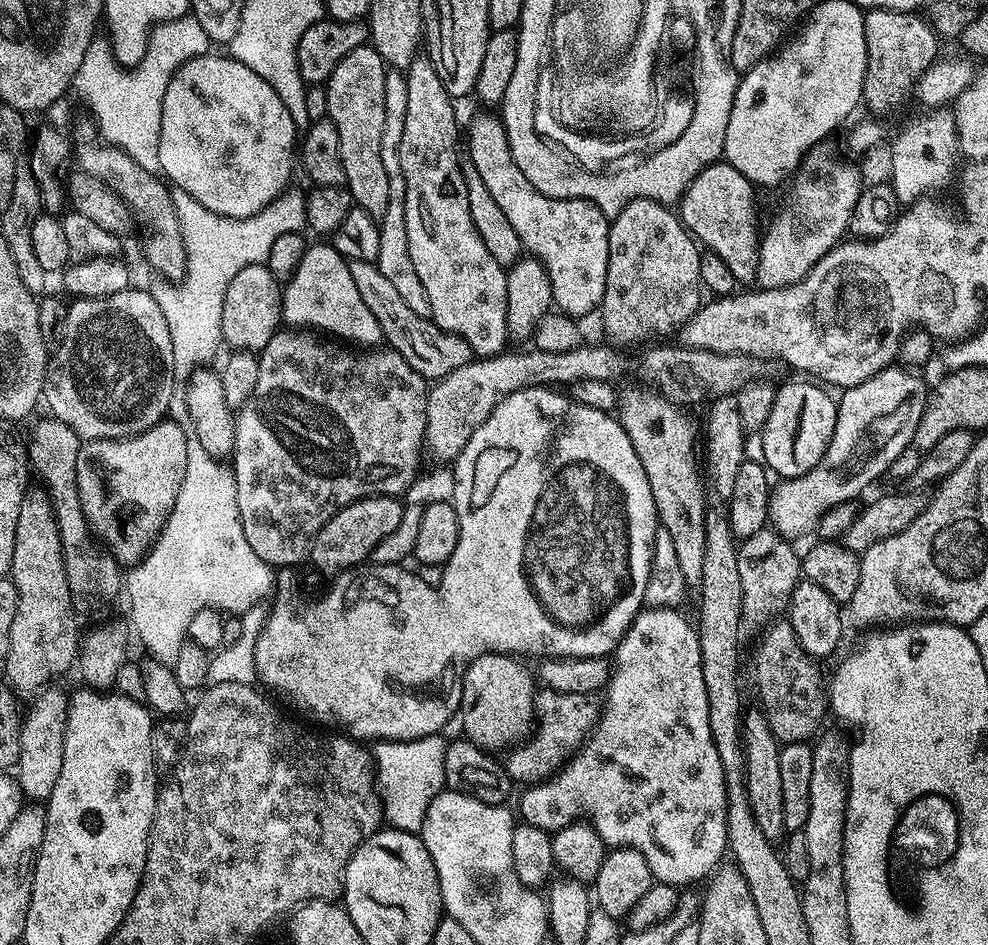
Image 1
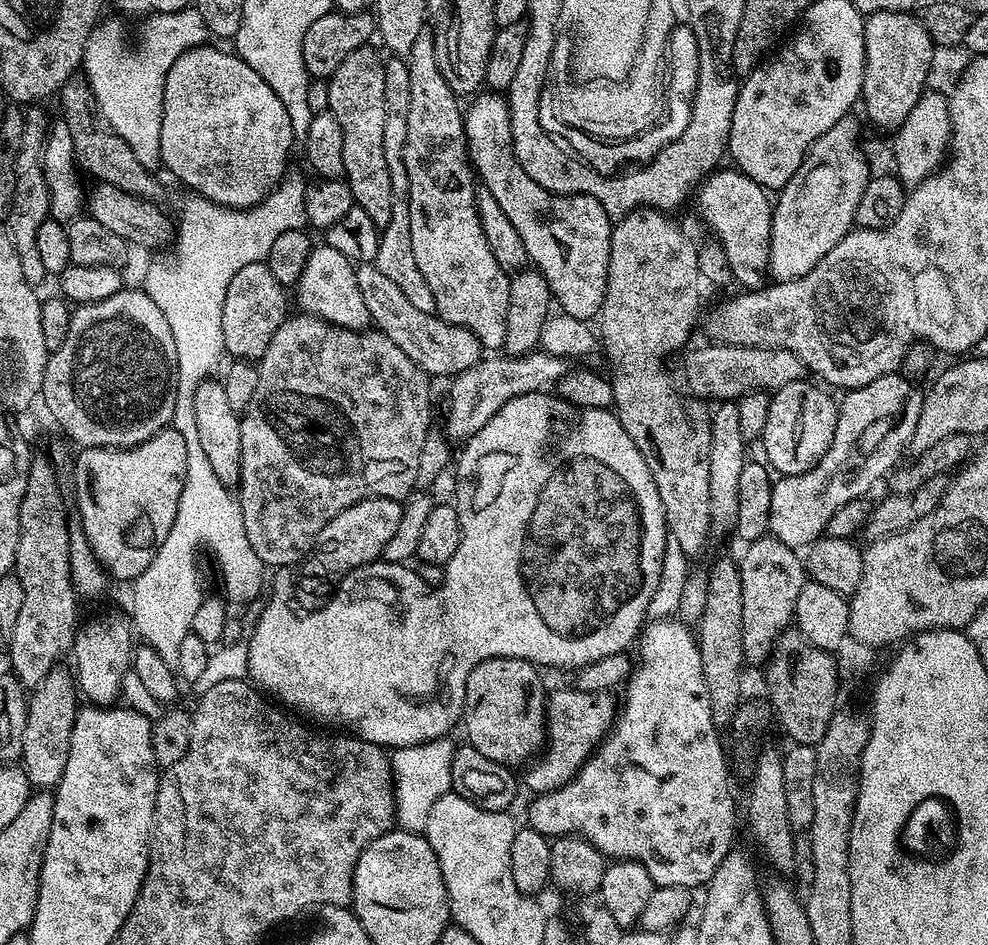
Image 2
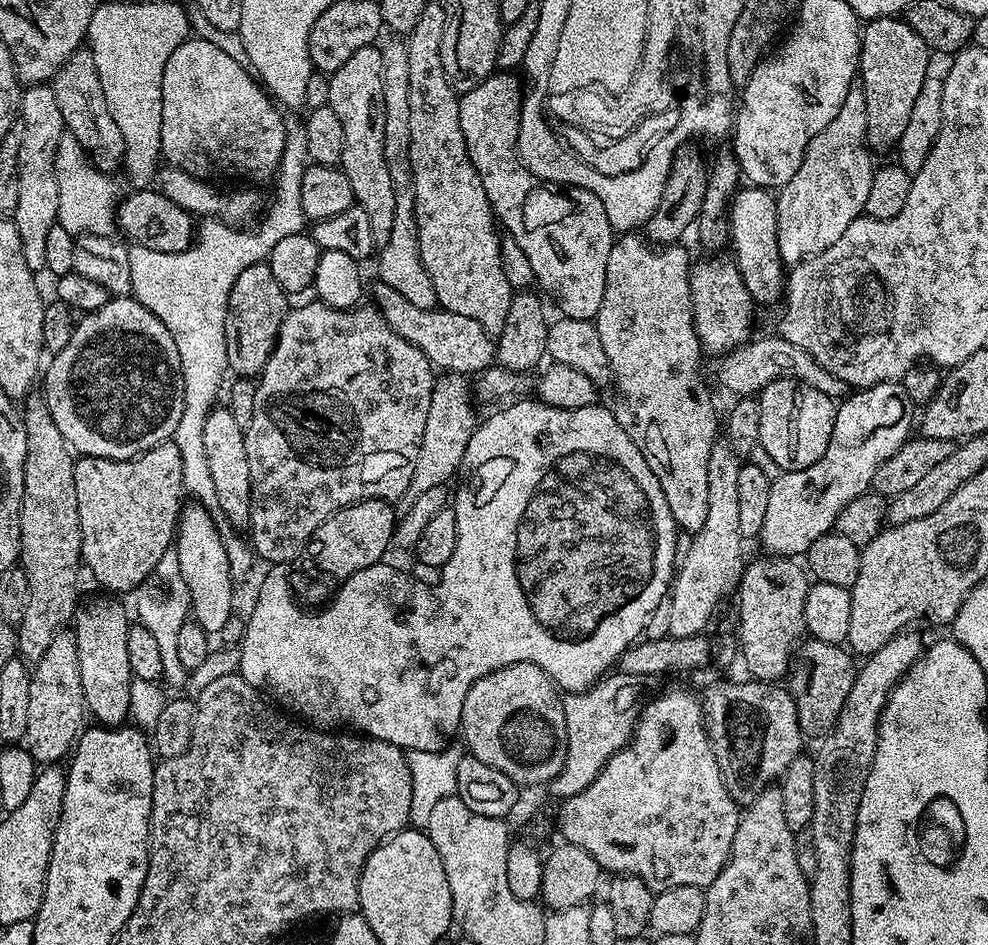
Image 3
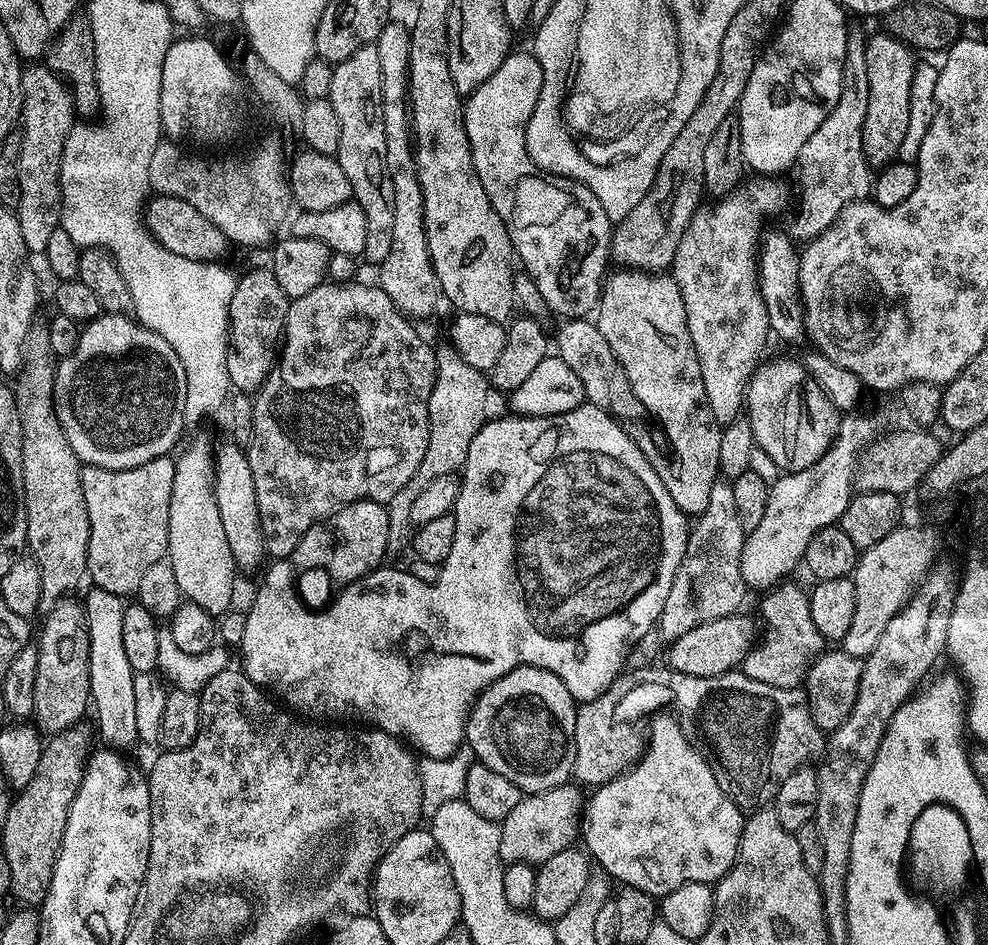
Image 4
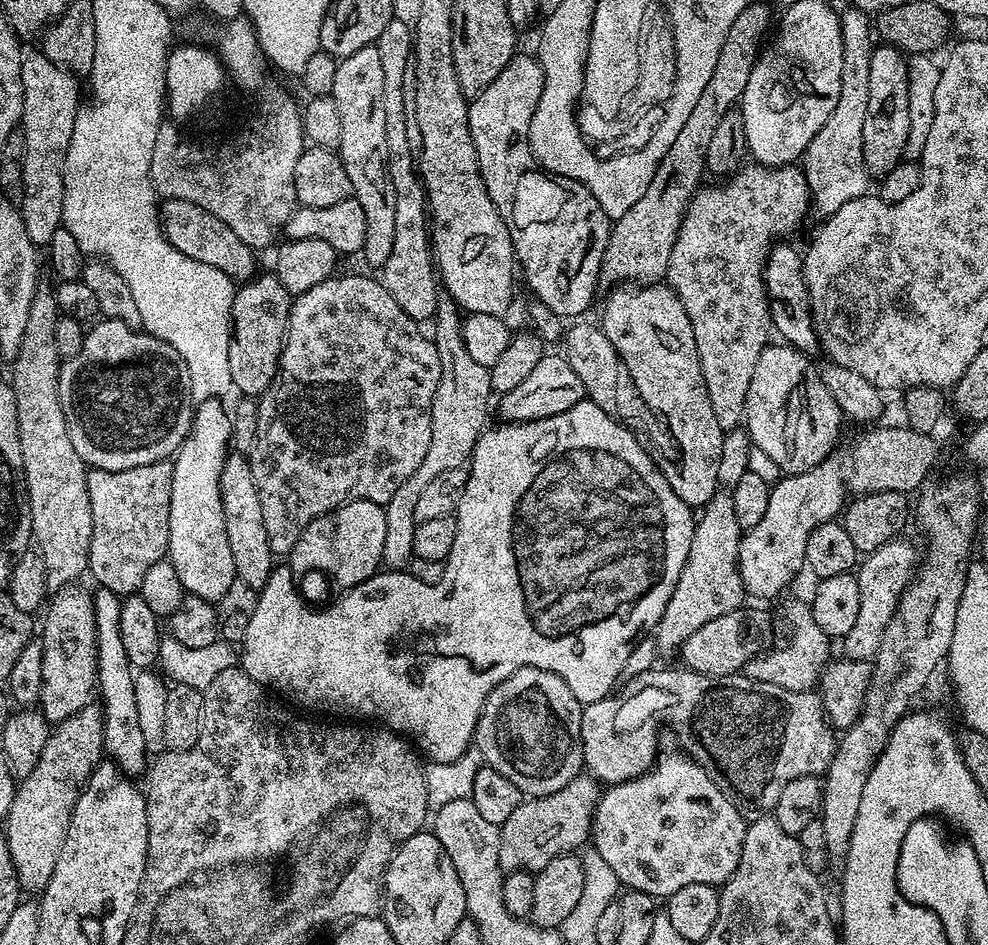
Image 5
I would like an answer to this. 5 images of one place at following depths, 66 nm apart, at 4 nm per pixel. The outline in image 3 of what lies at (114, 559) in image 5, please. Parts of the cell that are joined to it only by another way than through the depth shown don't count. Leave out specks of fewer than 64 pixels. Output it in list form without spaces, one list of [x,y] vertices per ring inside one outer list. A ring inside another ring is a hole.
[[[169,442],[167,444],[159,444],[158,446],[154,446],[150,450],[146,450],[140,456],[132,456],[128,460],[111,460],[110,458],[94,458],[93,456],[80,456],[74,463],[74,482],[76,483],[76,489],[78,490],[78,522],[80,523],[80,529],[82,530],[82,546],[80,547],[80,558],[85,569],[88,568],[92,571],[92,576],[97,580],[98,583],[101,584],[101,589],[107,590],[112,594],[120,594],[116,592],[128,592],[131,588],[139,589],[144,579],[149,575],[150,577],[155,573],[156,567],[158,566],[158,562],[162,558],[162,554],[166,554],[173,547],[174,537],[178,532],[178,525],[180,522],[180,514],[182,511],[182,501],[185,499],[186,493],[184,491],[184,475],[182,474],[182,454],[178,450],[178,446],[174,442]]]

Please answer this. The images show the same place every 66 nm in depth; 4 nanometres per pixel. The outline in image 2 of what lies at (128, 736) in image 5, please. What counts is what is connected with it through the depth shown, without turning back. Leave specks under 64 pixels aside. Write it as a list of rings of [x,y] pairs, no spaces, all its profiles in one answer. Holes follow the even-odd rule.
[[[108,612],[105,616],[96,616],[89,624],[81,623],[79,625],[76,642],[72,646],[70,653],[71,659],[76,659],[76,668],[74,667],[74,679],[82,693],[85,701],[91,702],[96,706],[112,706],[117,703],[121,695],[122,678],[128,672],[132,663],[132,653],[134,651],[134,629],[131,619],[120,612]]]

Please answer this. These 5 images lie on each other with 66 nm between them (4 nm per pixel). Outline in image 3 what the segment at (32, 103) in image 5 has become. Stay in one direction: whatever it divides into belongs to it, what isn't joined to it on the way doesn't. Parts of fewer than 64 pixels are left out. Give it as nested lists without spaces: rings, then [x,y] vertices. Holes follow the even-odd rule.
[[[33,84],[23,89],[18,120],[22,125],[22,146],[18,146],[18,206],[10,215],[18,226],[18,238],[22,238],[26,266],[40,270],[46,262],[46,237],[50,234],[50,226],[54,226],[58,218],[58,178],[54,158],[58,142],[66,135],[62,110],[58,110],[58,101],[54,99],[51,86]]]

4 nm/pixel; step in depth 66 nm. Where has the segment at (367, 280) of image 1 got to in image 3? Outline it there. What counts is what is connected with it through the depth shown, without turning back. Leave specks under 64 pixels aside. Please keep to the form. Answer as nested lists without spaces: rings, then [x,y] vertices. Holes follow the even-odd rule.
[[[373,283],[372,296],[375,307],[386,318],[386,322],[406,342],[418,346],[422,354],[441,373],[458,372],[461,374],[479,374],[486,368],[493,367],[496,358],[496,342],[493,333],[487,332],[474,318],[466,318],[462,314],[445,312],[436,308],[419,308],[414,302],[406,302],[394,286]]]

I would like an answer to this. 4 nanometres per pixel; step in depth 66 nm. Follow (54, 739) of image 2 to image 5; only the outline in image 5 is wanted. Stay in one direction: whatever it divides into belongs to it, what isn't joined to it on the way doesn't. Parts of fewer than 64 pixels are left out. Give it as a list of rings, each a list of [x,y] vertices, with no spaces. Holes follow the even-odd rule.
[[[81,586],[58,588],[51,593],[44,616],[42,690],[38,710],[49,725],[61,724],[87,704],[93,703],[96,683],[96,623],[92,592]]]

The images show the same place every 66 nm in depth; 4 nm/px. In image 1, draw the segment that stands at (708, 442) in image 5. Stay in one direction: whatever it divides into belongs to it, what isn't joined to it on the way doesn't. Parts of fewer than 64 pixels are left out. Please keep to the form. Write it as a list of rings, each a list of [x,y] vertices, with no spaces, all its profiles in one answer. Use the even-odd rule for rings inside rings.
[[[638,198],[630,202],[617,216],[611,217],[608,225],[606,290],[598,309],[599,315],[604,315],[605,330],[620,340],[640,340],[643,336],[682,328],[702,303],[699,272],[701,255],[692,233],[669,205],[659,204],[650,198]],[[643,390],[636,400],[621,399],[618,419],[626,430],[634,450],[646,470],[650,482],[650,494],[654,494],[654,506],[659,527],[670,534],[678,567],[689,589],[699,589],[702,582],[702,557],[706,546],[704,514],[704,490],[696,470],[696,456],[692,450],[696,444],[696,430],[683,416],[677,405],[671,404],[659,394]],[[652,395],[652,396],[651,396]]]

